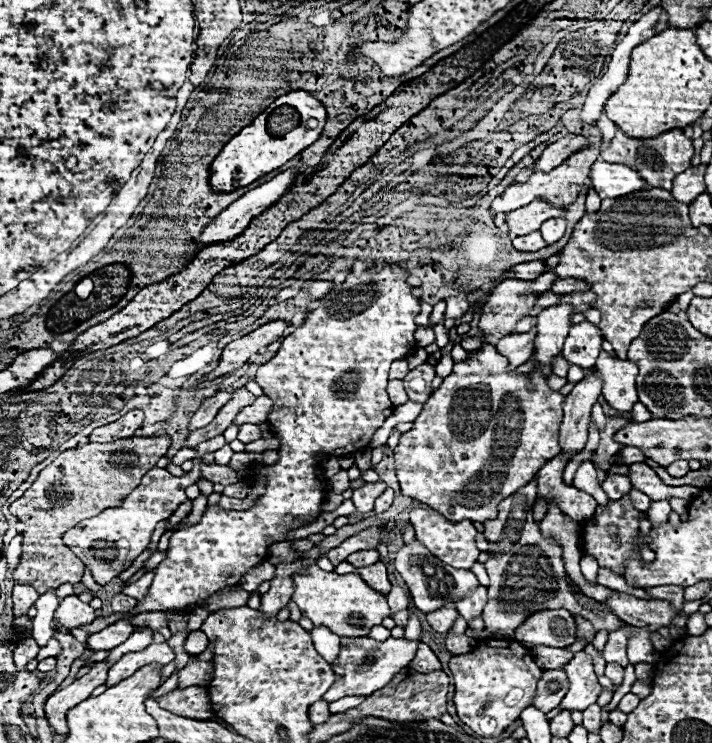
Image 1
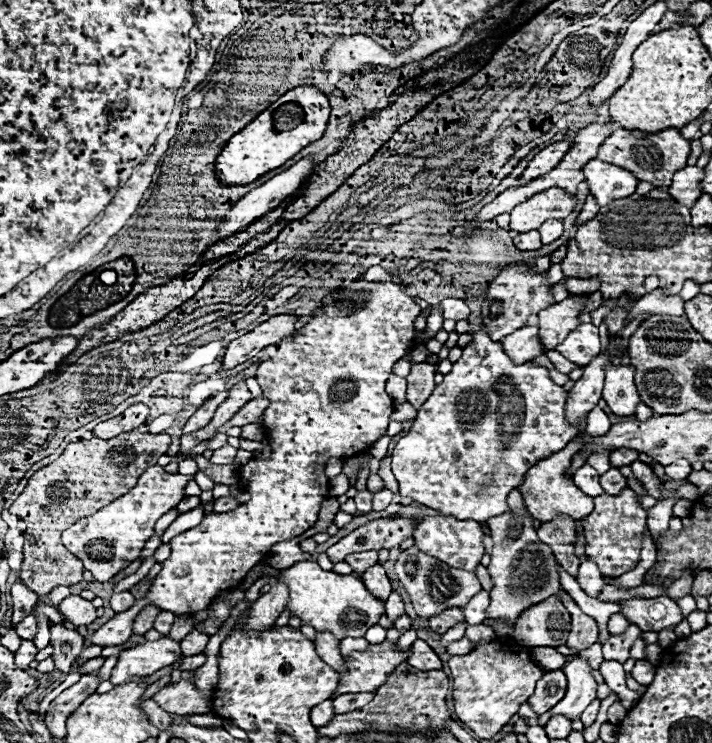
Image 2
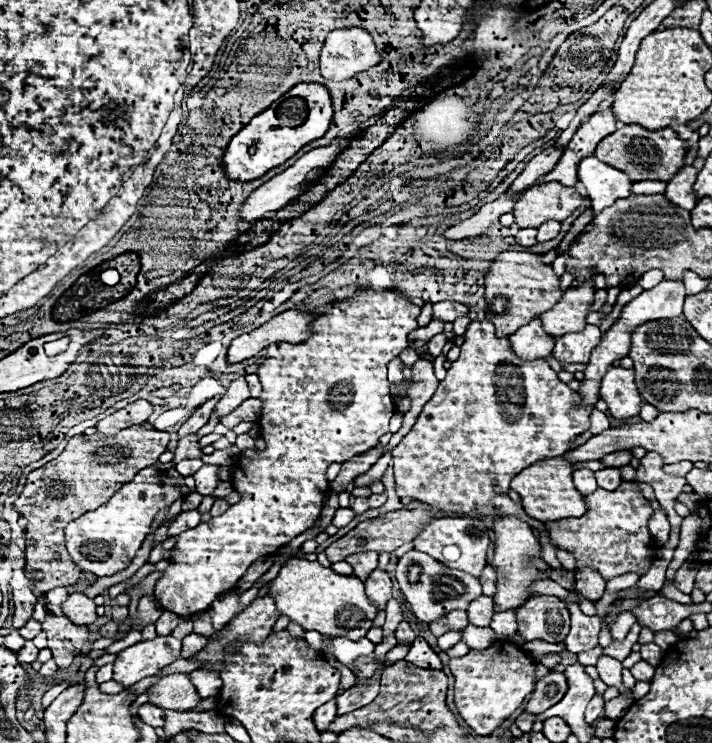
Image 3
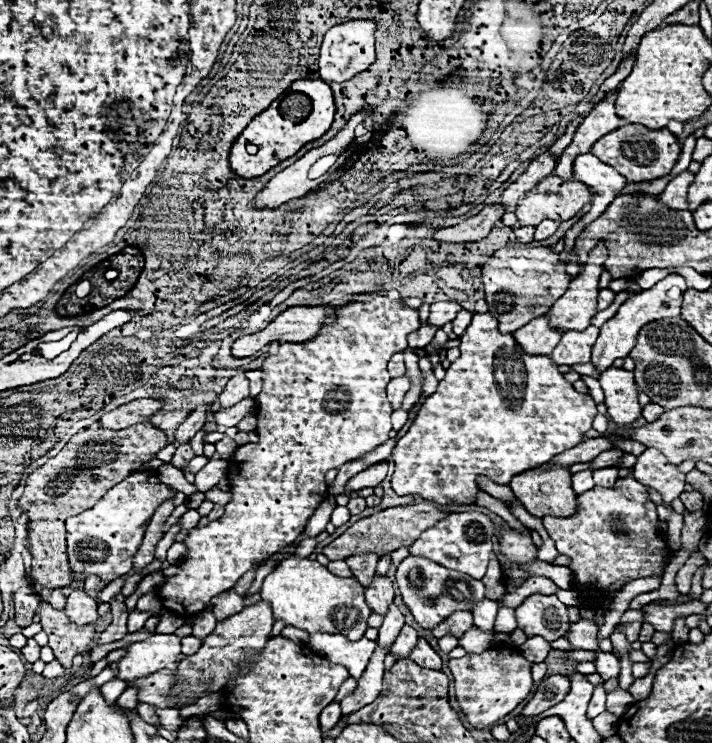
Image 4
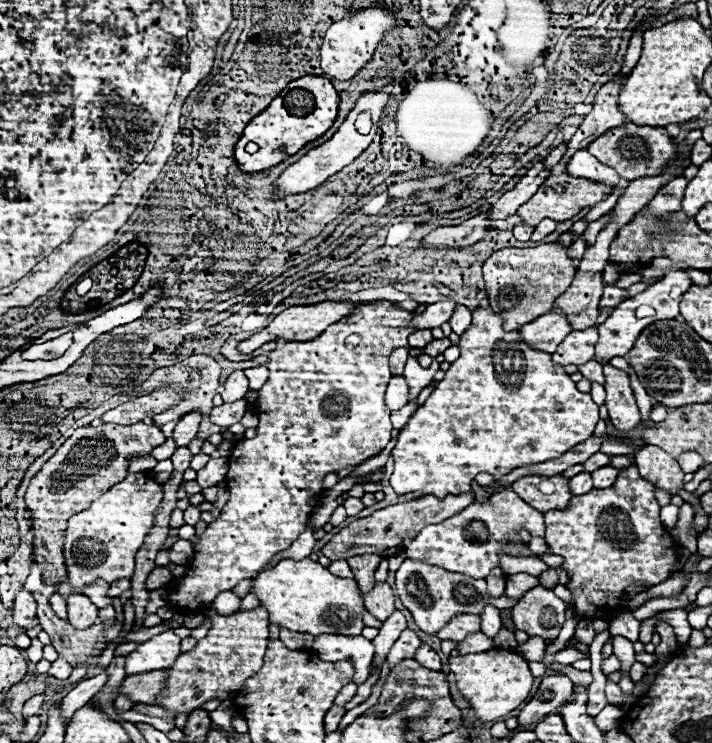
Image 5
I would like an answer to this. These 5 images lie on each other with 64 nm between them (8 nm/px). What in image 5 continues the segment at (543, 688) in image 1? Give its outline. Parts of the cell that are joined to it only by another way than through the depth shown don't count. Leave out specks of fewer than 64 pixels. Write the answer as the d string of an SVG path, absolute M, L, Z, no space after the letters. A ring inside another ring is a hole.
M562 674L546 676L538 686L534 698L522 708L518 716L520 726L538 724L542 722L542 718L558 712L560 706L564 706L570 700L572 692L574 692L574 684L570 682L570 678Z

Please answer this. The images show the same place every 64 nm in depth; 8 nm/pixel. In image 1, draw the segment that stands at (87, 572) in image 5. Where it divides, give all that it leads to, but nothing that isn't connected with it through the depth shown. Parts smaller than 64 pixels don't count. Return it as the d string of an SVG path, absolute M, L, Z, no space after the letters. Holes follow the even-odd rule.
M194 458L196 466L192 472L186 476L172 476L164 468L154 466L152 470L146 472L142 478L140 486L132 494L128 494L118 508L106 508L102 514L82 520L78 526L70 528L64 534L66 546L82 558L86 568L92 570L92 576L98 584L108 584L112 578L116 578L120 572L130 568L130 564L146 550L150 536L160 520L166 520L174 514L174 510L186 500L184 490L190 484L196 484L200 480L200 468L198 468L198 458Z

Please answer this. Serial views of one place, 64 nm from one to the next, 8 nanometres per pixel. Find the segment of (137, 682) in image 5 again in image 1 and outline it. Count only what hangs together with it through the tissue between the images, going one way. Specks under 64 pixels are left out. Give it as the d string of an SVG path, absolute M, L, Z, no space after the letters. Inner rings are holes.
M198 686L188 688L174 688L172 692L158 698L158 704L164 710L170 710L174 714L182 714L186 718L198 718L208 720L214 716L212 702L208 698L208 692Z

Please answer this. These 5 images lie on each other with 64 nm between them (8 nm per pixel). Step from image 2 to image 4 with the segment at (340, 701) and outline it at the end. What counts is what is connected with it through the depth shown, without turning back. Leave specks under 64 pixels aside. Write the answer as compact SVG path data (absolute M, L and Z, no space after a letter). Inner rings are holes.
M376 648L362 678L358 680L358 688L346 696L340 706L342 706L342 714L350 714L370 702L374 702L382 690L382 676L384 676L384 656L388 654L390 648Z

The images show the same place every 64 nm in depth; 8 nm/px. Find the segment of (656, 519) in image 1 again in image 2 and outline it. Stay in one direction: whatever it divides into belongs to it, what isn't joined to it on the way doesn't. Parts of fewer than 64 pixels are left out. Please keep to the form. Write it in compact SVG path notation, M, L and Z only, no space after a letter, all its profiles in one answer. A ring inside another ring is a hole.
M677 497L660 500L654 508L648 510L648 530L652 534L652 540L658 540L662 532L666 532L668 522L672 518L672 506L679 500Z

